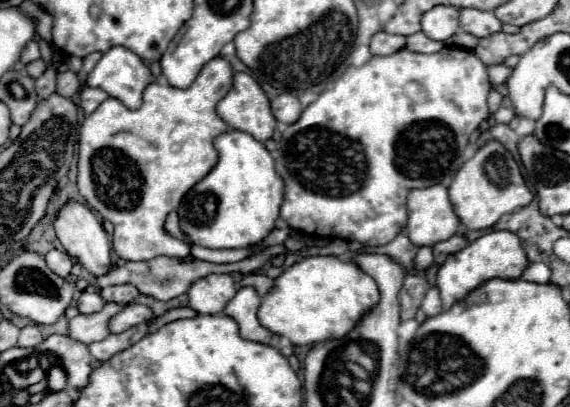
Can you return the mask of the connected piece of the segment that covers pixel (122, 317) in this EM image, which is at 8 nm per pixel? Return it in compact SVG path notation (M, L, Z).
M131 303L125 307L125 311L117 313L111 323L109 323L109 329L111 333L123 333L135 325L141 325L143 321L153 321L155 315L151 311L151 307L147 305L139 305L139 303Z

